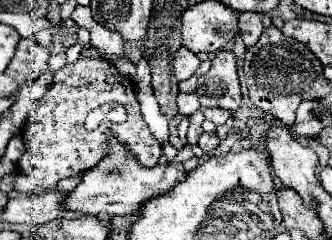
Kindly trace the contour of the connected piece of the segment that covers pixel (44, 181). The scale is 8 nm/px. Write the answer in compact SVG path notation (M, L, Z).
M77 60L75 64L63 66L55 72L43 98L35 102L35 112L25 122L25 154L21 156L19 170L23 174L31 174L43 188L51 190L59 180L77 178L85 170L97 166L107 152L107 142L103 130L85 130L85 118L101 102L119 102L127 108L127 120L117 124L113 130L131 134L131 148L143 166L157 166L161 158L161 144L151 136L147 124L143 122L131 80L119 74L119 70L107 60Z

